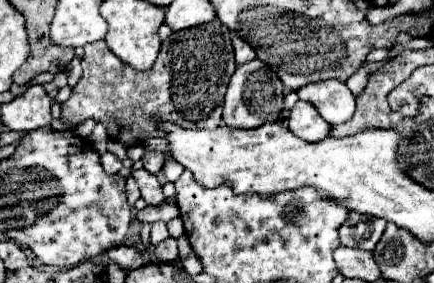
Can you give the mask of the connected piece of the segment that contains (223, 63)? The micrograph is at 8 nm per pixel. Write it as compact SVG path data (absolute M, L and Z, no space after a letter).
M218 20L172 32L162 42L158 60L148 72L130 70L100 40L84 48L84 74L74 86L72 96L62 104L62 118L72 124L94 118L106 124L112 140L128 146L156 136L154 120L168 120L182 128L218 128L222 124L224 92L234 68L230 30Z

